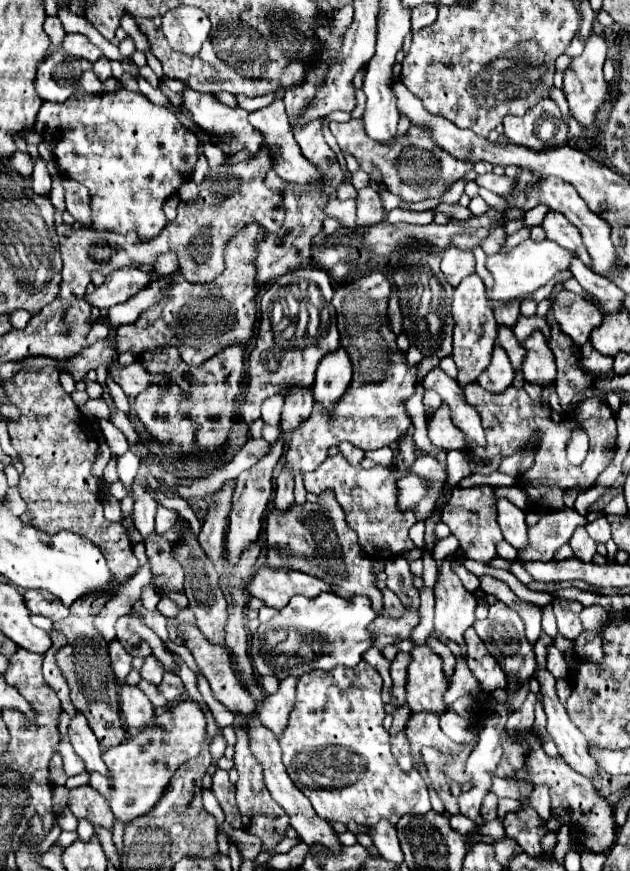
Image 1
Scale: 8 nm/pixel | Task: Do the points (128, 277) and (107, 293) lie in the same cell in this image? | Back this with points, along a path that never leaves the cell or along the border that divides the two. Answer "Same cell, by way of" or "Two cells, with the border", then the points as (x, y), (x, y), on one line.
Same cell, by way of (116, 285)

